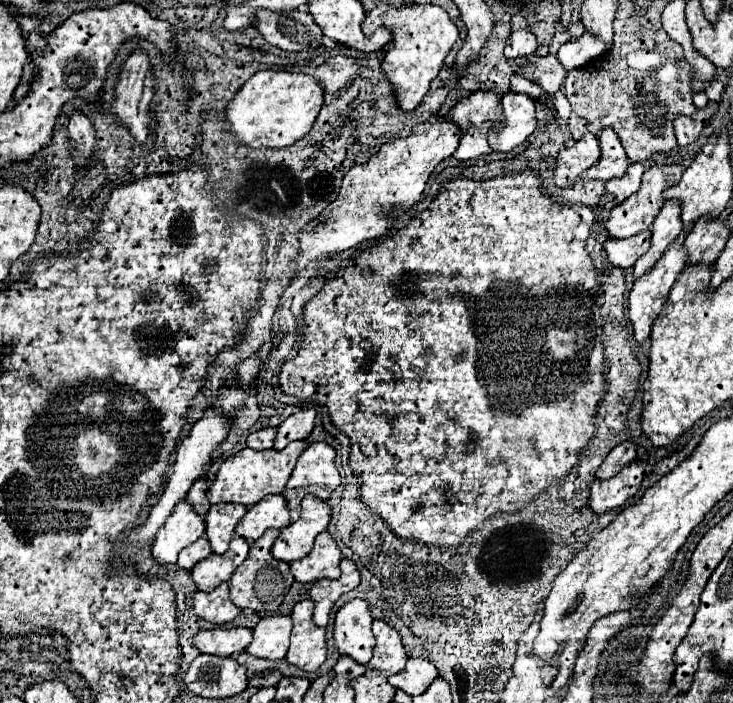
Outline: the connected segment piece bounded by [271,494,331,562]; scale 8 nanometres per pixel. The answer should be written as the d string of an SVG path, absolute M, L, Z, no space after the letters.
M307 494L301 502L301 518L281 530L273 544L273 556L283 562L305 558L315 542L315 536L327 530L331 520L331 506L313 494Z

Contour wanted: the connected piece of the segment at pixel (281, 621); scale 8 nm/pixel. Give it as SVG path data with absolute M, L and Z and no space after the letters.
M269 616L263 618L253 628L253 642L245 650L249 656L257 658L269 658L269 660L281 660L287 654L289 648L289 636L291 636L291 616Z

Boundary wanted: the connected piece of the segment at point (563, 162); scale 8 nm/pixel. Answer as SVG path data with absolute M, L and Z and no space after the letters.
M589 132L573 146L565 146L559 150L555 164L555 184L561 188L571 186L579 178L579 172L591 168L595 160L599 160L599 142Z

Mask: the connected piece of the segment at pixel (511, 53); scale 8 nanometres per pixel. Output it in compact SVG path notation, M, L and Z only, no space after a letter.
M517 30L509 36L507 44L505 44L505 56L509 60L517 60L517 58L527 58L529 54L533 54L537 50L537 40L529 30Z

